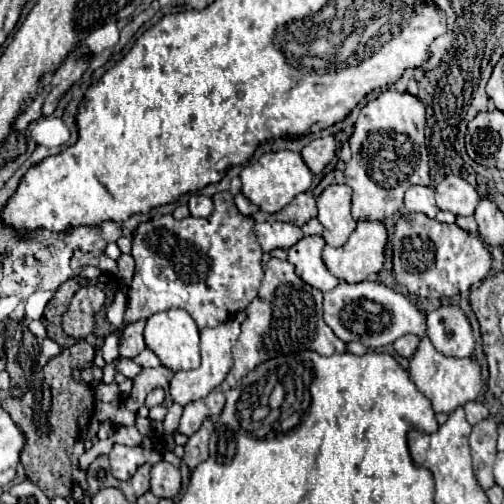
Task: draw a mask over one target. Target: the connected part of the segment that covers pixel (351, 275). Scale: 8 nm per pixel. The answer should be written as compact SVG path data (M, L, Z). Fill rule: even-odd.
M358 221L354 233L342 247L336 247L336 249L330 245L324 247L322 259L324 259L326 267L330 269L330 273L340 277L342 281L360 283L360 281L366 281L368 277L376 275L382 269L386 243L388 243L388 233L386 233L386 225L382 221Z

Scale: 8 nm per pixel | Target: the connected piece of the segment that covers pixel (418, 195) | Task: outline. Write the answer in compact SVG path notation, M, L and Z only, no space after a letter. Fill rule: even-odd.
M412 185L406 191L404 205L412 213L424 213L428 217L436 217L438 207L434 201L434 189L432 187L422 187L422 185Z

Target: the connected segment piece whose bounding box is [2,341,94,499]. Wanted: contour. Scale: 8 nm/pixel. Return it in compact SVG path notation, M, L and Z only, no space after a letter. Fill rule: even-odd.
M86 341L64 349L60 355L52 357L28 383L28 391L22 397L8 395L2 401L2 407L16 419L20 429L26 433L26 447L22 451L22 465L28 479L40 487L48 497L70 497L72 489L72 467L68 449L74 447L74 441L80 433L80 415L94 405L94 393L84 383L68 379L72 369L84 367L94 359L94 347Z

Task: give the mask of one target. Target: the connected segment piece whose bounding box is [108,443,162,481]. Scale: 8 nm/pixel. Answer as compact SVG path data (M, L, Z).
M116 443L112 447L112 451L108 453L108 459L110 459L110 469L112 469L112 475L120 481L128 481L136 469L144 463L148 465L154 465L162 459L160 453L156 451L150 451L146 447L128 447L128 445L120 445Z

